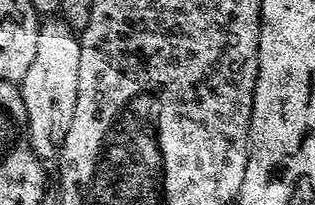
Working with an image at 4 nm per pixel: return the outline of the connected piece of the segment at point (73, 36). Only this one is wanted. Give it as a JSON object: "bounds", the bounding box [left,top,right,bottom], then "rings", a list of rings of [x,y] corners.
{"bounds":[18,17,81,160],"rings":[[[48,17],[37,32],[37,52],[29,64],[29,72],[18,83],[27,113],[25,134],[31,137],[29,145],[40,160],[58,155],[65,132],[73,124],[73,108],[77,108],[77,64],[81,64],[81,48],[76,31],[63,17]]]}

